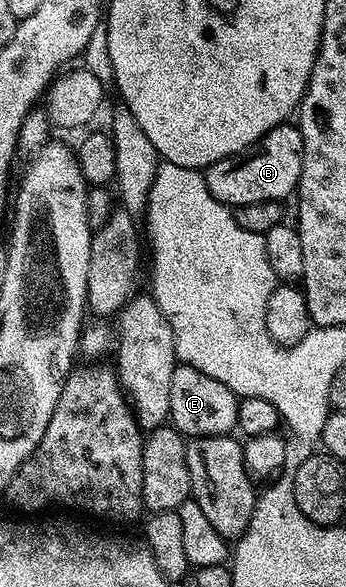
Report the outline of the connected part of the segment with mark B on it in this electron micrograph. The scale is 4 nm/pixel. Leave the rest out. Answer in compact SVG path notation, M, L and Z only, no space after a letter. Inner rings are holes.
M297 125L277 126L244 152L216 160L216 164L206 167L208 192L218 202L231 208L240 204L260 204L260 200L282 202L297 191L303 160L304 140Z

